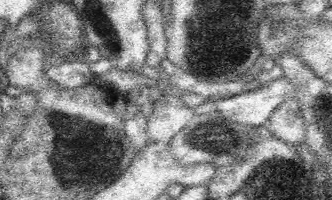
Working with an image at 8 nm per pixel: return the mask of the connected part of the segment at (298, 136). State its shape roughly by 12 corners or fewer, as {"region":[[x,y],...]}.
{"region":[[295,95],[268,118],[267,129],[295,148],[305,122]]}

